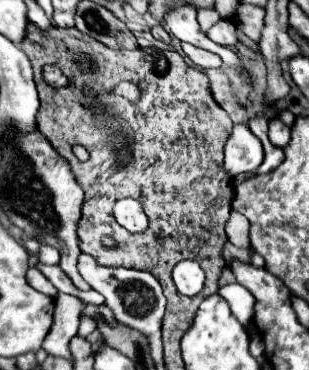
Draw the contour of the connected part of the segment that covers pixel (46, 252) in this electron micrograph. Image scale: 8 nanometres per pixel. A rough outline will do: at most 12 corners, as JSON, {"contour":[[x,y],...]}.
{"contour":[[39,242],[39,262],[57,264],[59,252]]}

